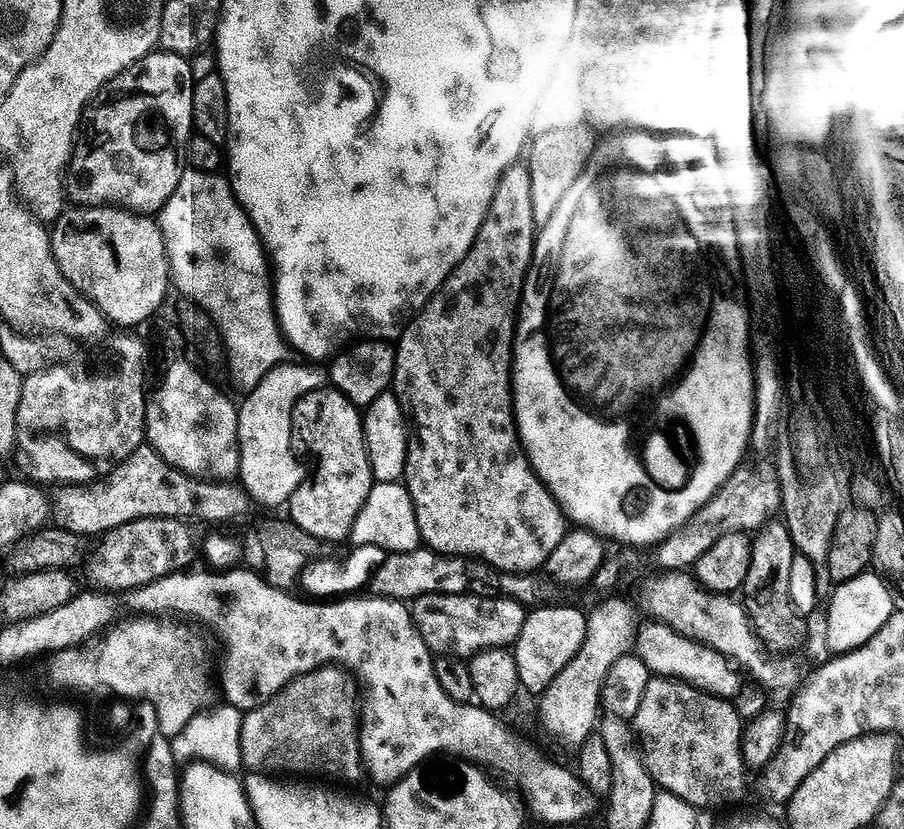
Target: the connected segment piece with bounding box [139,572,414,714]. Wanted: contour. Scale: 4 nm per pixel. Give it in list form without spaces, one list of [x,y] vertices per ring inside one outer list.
[[[196,572],[193,576],[175,576],[169,574],[162,577],[160,580],[154,581],[143,587],[139,593],[141,609],[148,610],[151,604],[157,604],[160,608],[165,608],[165,613],[180,614],[176,612],[185,612],[188,616],[193,616],[196,620],[201,620],[204,624],[209,624],[214,631],[220,632],[220,636],[224,639],[224,648],[228,653],[224,656],[224,688],[222,684],[222,696],[224,696],[229,705],[236,708],[239,712],[247,714],[260,707],[262,702],[272,699],[274,696],[279,696],[291,680],[291,677],[296,673],[308,674],[316,665],[324,663],[324,660],[338,660],[340,663],[349,667],[357,666],[358,653],[360,644],[368,644],[368,640],[372,640],[372,644],[396,644],[396,640],[413,640],[414,632],[408,629],[400,620],[395,620],[390,613],[384,609],[385,601],[379,598],[371,598],[372,600],[356,600],[360,598],[344,598],[339,602],[308,602],[312,604],[303,604],[300,600],[291,600],[284,592],[279,592],[276,588],[271,588],[264,580],[259,580],[252,572]]]

